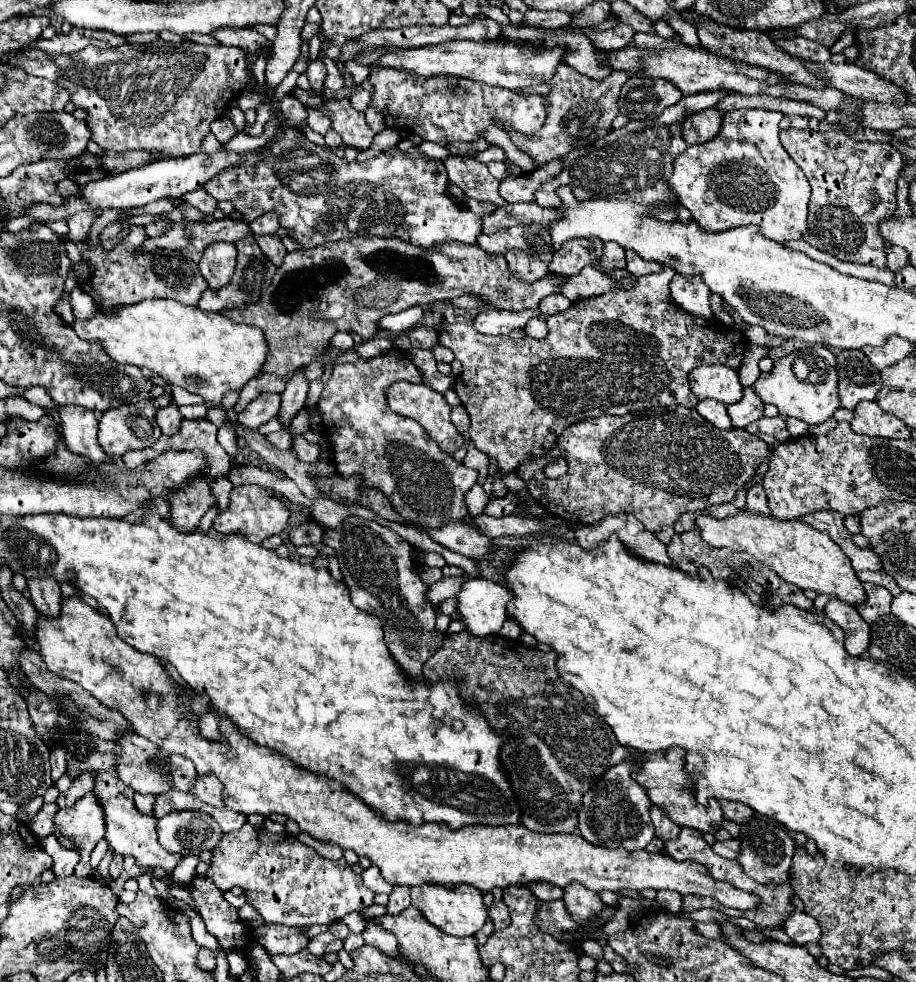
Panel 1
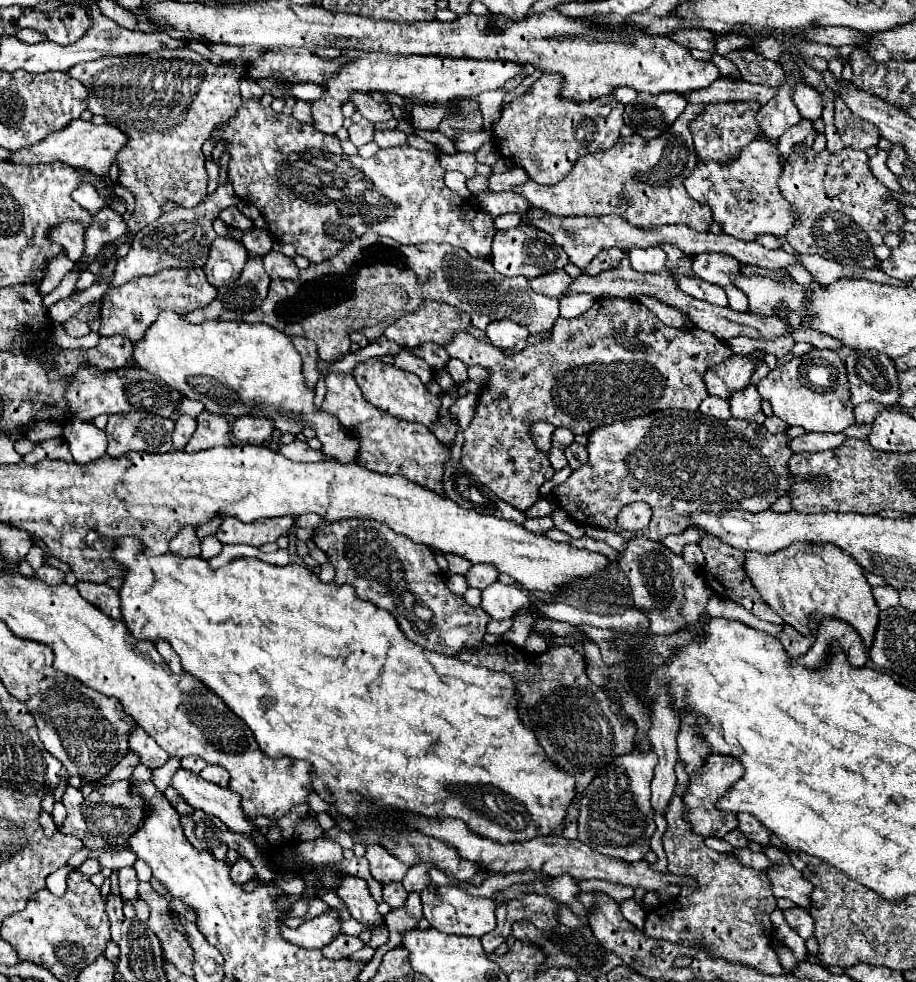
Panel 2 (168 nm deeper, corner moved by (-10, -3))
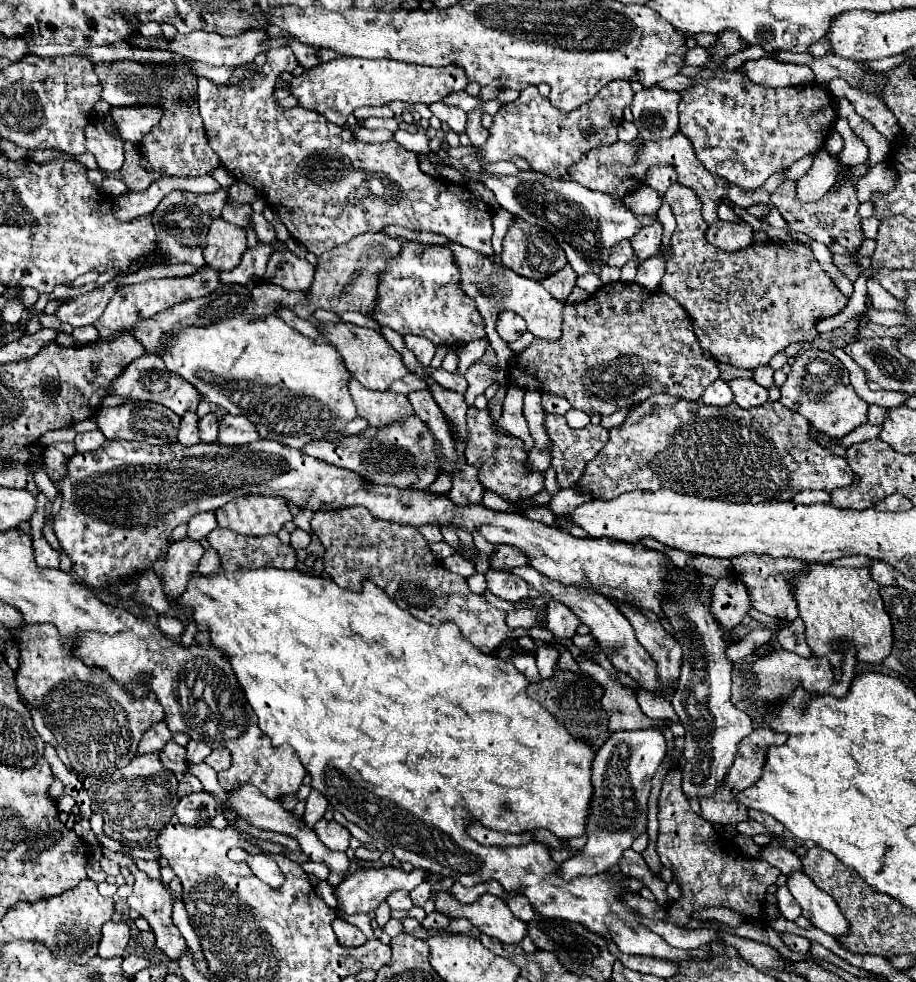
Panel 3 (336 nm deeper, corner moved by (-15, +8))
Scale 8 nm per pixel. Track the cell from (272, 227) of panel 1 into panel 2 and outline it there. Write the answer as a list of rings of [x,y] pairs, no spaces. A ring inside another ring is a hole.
[[[254,229],[250,233],[244,233],[244,237],[242,237],[242,245],[246,247],[250,259],[264,257],[266,253],[270,253],[272,243],[274,243],[272,241],[272,235],[266,233],[266,231],[260,231],[260,229]]]

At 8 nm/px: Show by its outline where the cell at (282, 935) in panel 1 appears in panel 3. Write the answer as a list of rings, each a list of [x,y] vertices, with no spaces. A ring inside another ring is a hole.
[[[377,866],[377,868],[357,868],[349,878],[345,878],[339,886],[335,886],[335,896],[337,896],[337,910],[343,914],[357,914],[357,912],[369,912],[379,906],[391,894],[393,890],[413,890],[425,880],[427,872],[425,870],[413,870],[405,872],[395,866]]]

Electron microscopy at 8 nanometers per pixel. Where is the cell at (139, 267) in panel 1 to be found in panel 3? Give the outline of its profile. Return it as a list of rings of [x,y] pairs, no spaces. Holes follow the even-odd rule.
[[[203,266],[195,274],[183,276],[183,278],[181,276],[177,276],[177,278],[155,278],[155,280],[147,280],[147,282],[139,282],[139,284],[121,286],[115,292],[115,296],[111,298],[111,302],[107,304],[103,316],[95,322],[95,328],[99,330],[99,336],[103,340],[111,338],[115,332],[131,330],[131,328],[137,326],[137,322],[143,322],[145,318],[153,318],[155,314],[171,308],[177,302],[207,296],[217,286],[219,286],[219,272],[215,268],[211,268],[211,266]]]

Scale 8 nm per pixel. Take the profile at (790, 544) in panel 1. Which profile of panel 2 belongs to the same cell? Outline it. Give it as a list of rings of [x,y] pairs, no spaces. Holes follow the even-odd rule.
[[[798,543],[782,553],[746,553],[746,573],[770,609],[802,635],[810,635],[812,619],[822,623],[826,617],[834,617],[852,625],[862,637],[866,651],[870,649],[880,609],[862,567],[852,557],[844,555],[842,549],[834,549],[834,545],[822,545],[822,549],[818,549],[818,545]]]

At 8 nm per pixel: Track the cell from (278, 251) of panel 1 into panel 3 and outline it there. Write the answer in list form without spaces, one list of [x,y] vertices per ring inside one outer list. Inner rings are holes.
[[[275,250],[269,258],[263,280],[279,284],[287,290],[307,290],[313,282],[313,274],[315,266],[305,258],[299,258],[289,250]]]

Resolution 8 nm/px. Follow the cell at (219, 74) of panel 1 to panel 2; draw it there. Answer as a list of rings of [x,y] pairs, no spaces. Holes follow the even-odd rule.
[[[140,55],[130,57],[102,57],[102,61],[90,61],[86,65],[74,65],[74,69],[68,71],[70,77],[84,83],[88,89],[88,109],[94,115],[104,115],[106,121],[118,129],[122,129],[128,135],[128,145],[118,153],[118,169],[120,177],[118,183],[126,187],[134,199],[134,211],[128,219],[128,231],[130,237],[126,237],[126,243],[132,243],[132,237],[142,231],[146,225],[154,223],[162,215],[162,205],[168,201],[178,203],[180,207],[194,207],[202,199],[206,199],[206,185],[208,185],[208,173],[204,167],[204,153],[202,145],[214,131],[214,125],[220,125],[238,109],[242,103],[238,81],[242,75],[246,75],[246,65],[238,61],[236,65],[226,67],[214,67],[212,63],[198,65],[192,61],[168,61],[168,59],[142,59]]]

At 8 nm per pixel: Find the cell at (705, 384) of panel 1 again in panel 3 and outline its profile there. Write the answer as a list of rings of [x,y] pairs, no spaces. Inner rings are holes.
[[[673,184],[665,192],[665,198],[673,208],[677,228],[671,236],[673,254],[667,260],[661,288],[687,310],[693,320],[693,330],[699,338],[699,344],[713,352],[719,362],[751,370],[767,364],[779,350],[787,348],[791,342],[811,342],[817,336],[815,324],[845,308],[847,298],[839,290],[835,290],[833,280],[827,276],[827,272],[821,270],[819,262],[807,246],[769,242],[751,244],[747,250],[739,250],[733,254],[721,252],[705,240],[707,224],[701,218],[701,204],[693,190],[681,184]]]

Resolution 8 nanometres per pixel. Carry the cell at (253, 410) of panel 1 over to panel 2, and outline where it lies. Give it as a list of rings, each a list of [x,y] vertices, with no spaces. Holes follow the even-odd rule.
[[[238,417],[232,421],[232,437],[238,441],[262,445],[266,441],[272,441],[272,425],[270,421],[256,417]]]

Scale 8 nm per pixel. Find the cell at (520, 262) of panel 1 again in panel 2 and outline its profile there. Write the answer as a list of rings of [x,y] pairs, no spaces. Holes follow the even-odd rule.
[[[566,271],[546,273],[546,277],[536,277],[534,281],[530,281],[532,289],[546,297],[562,297],[568,291],[570,283],[572,283],[572,277]]]

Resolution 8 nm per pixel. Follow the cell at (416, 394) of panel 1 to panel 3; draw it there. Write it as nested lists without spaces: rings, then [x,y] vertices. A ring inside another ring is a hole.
[[[319,322],[319,332],[323,334],[323,338],[329,344],[333,344],[339,350],[351,376],[357,378],[365,388],[389,390],[389,386],[395,380],[403,378],[409,372],[407,366],[403,366],[403,360],[399,358],[399,354],[395,354],[395,348],[375,330],[359,328],[359,326],[349,324],[349,322],[341,322],[341,324],[321,324]]]

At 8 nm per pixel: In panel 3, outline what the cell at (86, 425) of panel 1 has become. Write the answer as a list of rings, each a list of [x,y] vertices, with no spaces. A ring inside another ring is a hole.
[[[93,430],[93,432],[81,432],[75,436],[75,448],[77,452],[95,452],[103,446],[105,442],[105,434],[101,430]]]

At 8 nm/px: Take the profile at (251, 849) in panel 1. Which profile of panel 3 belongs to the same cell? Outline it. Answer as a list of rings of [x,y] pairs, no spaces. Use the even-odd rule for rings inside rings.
[[[319,820],[315,826],[313,826],[315,834],[319,836],[319,840],[323,840],[323,844],[329,848],[329,850],[335,850],[335,852],[345,852],[349,848],[349,830],[343,828],[341,824],[337,824],[335,820],[327,822],[327,820]]]

